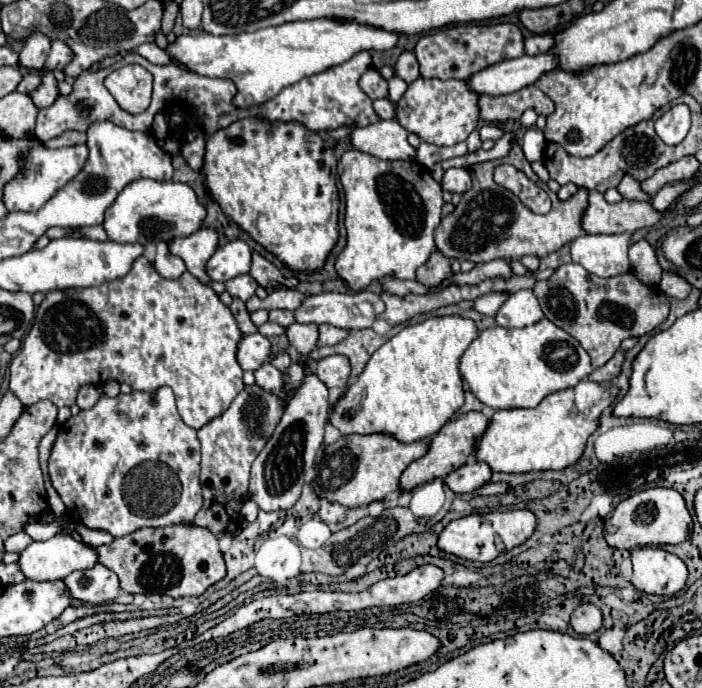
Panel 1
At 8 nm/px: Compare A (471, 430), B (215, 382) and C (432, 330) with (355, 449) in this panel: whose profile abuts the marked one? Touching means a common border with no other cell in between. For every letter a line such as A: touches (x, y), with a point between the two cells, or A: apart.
A: touches (410, 463)
B: apart
C: touches (388, 434)

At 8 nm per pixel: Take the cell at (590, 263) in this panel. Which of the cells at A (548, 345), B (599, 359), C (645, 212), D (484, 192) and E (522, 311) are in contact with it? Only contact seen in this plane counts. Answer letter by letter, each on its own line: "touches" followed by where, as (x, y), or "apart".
A: apart
B: touches (598, 275)
C: touches (608, 233)
D: touches (575, 238)
E: apart

